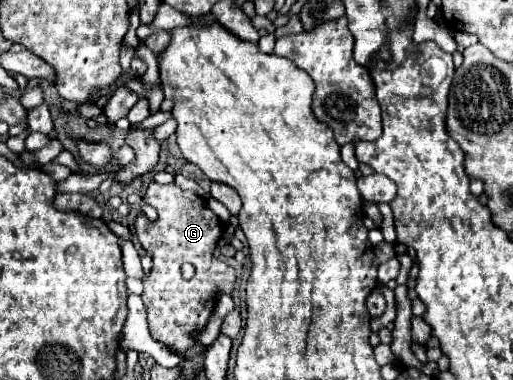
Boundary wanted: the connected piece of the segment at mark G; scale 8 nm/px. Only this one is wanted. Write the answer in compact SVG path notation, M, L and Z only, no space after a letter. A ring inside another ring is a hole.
M151 183L145 193L145 203L155 207L159 213L155 223L147 221L143 213L135 221L135 233L141 247L153 257L151 275L143 281L149 333L155 341L169 345L175 353L183 355L191 345L195 345L195 339L189 333L205 327L221 293L231 293L235 269L213 255L213 249L223 235L223 223L199 195L183 191L177 185ZM183 263L193 263L197 269L189 281L181 277Z

